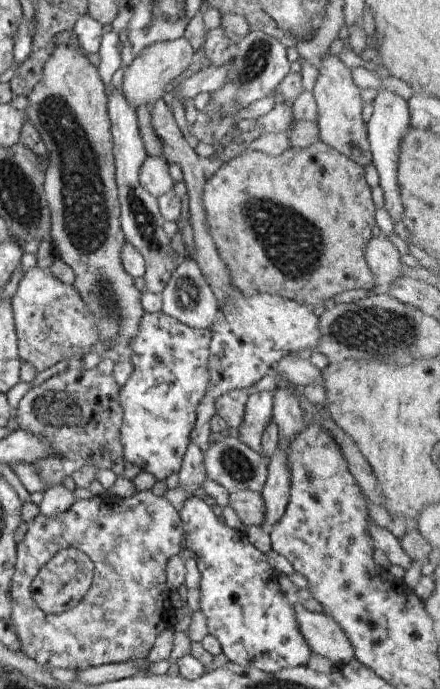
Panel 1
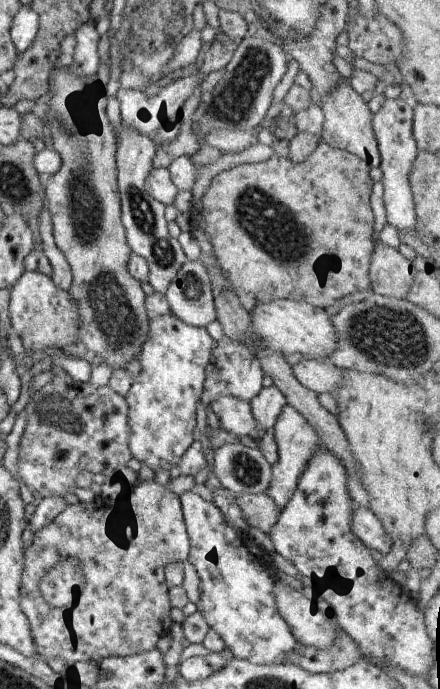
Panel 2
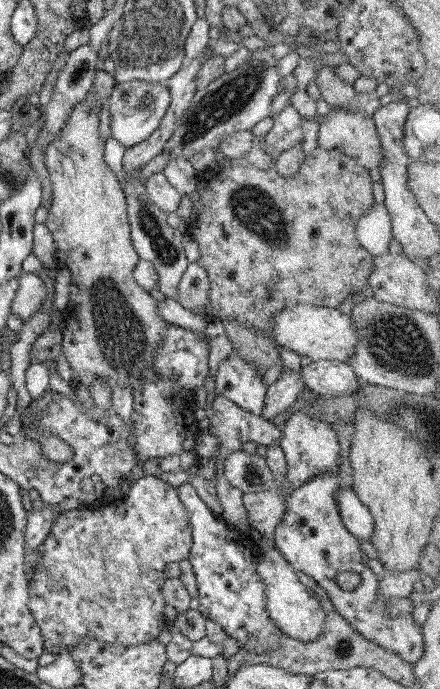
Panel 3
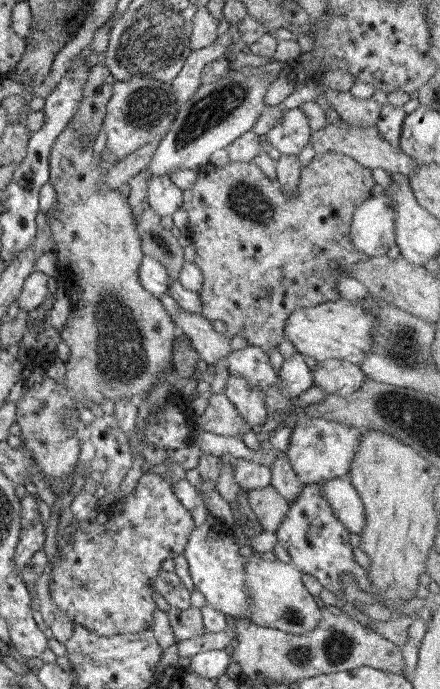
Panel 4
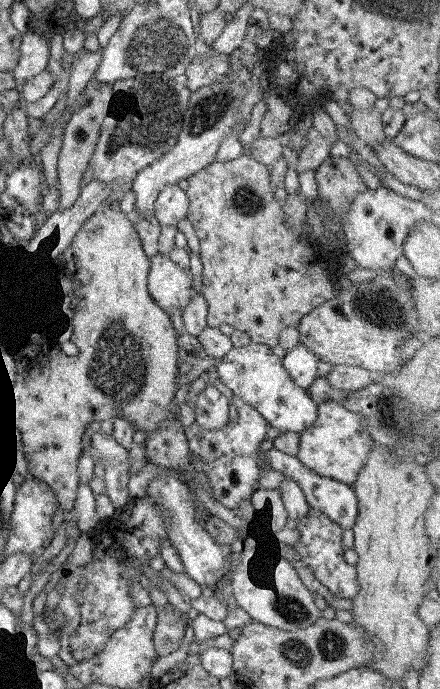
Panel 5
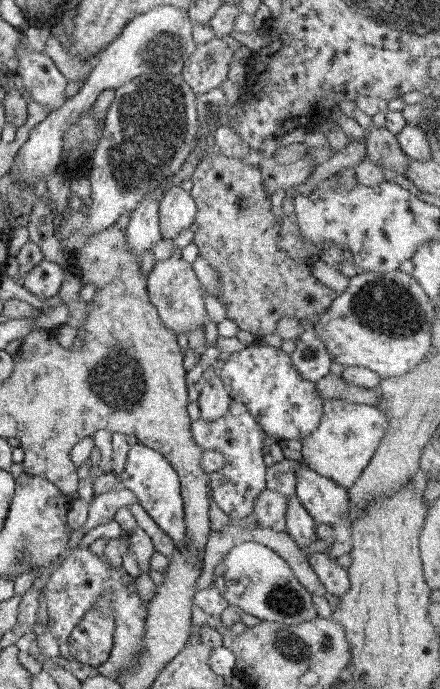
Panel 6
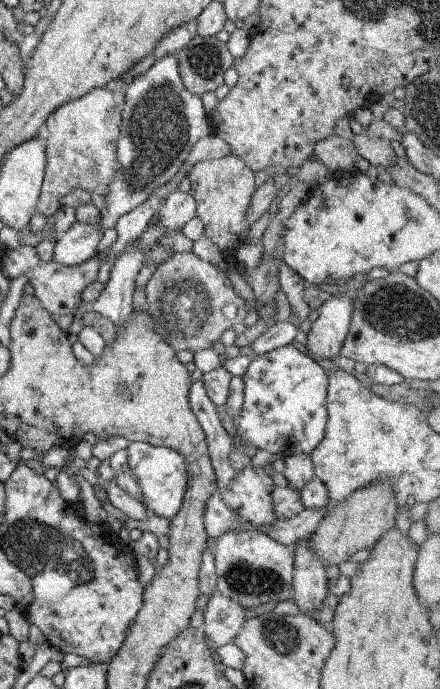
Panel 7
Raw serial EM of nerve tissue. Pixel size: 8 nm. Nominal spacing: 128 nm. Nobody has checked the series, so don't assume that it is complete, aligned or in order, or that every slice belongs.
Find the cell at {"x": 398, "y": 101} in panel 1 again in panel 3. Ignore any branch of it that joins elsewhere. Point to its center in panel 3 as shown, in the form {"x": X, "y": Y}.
{"x": 419, "y": 237}

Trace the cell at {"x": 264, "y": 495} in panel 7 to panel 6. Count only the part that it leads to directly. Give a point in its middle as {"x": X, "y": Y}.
{"x": 238, "y": 436}

